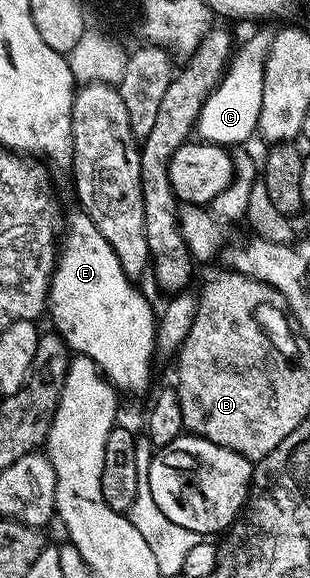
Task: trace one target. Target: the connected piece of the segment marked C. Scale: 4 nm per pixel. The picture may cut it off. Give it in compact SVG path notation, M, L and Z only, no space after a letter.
M256 30L244 43L239 43L238 49L233 53L232 60L223 78L220 79L212 94L202 104L200 115L196 121L195 137L202 142L215 142L217 144L229 144L228 142L240 142L236 144L244 144L251 134L257 133L256 125L258 124L258 116L262 112L262 84L264 83L264 65L266 64L266 56L270 52L270 44L274 44L274 36L276 30Z

